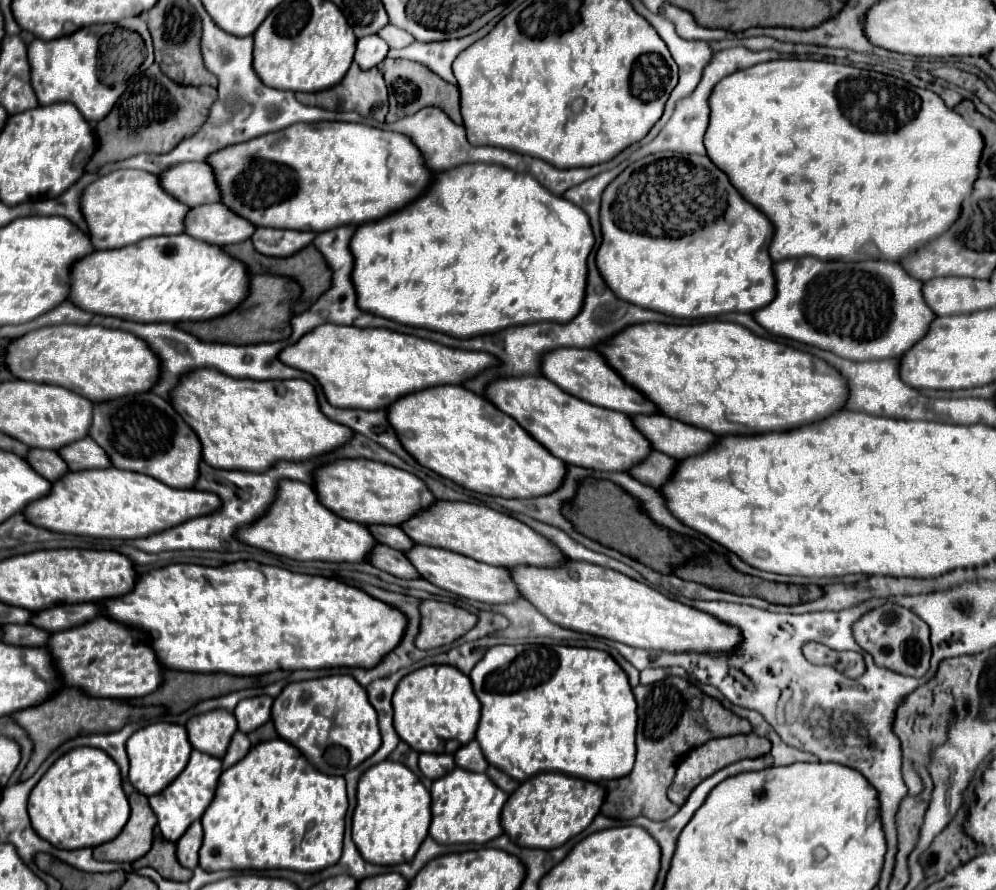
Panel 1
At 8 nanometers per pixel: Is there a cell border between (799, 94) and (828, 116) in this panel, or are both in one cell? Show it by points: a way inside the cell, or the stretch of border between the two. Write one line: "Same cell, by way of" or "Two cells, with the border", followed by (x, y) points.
Same cell, by way of (819, 121)

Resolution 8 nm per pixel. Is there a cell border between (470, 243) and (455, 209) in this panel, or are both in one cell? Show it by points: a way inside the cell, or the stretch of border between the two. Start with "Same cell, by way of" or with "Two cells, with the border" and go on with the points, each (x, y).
Same cell, by way of (467, 226)

